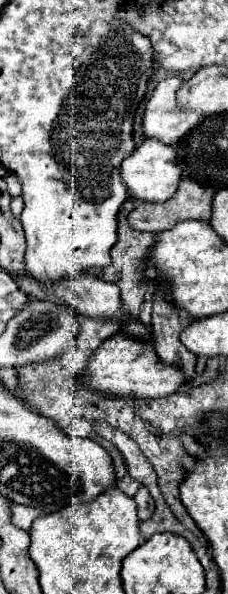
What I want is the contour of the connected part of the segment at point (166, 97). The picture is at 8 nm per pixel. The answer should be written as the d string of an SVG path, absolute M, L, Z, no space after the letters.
M167 77L155 87L153 95L149 97L141 121L141 129L147 139L157 139L165 145L175 145L201 121L199 113L183 111L177 107L175 93L179 85L179 77Z

